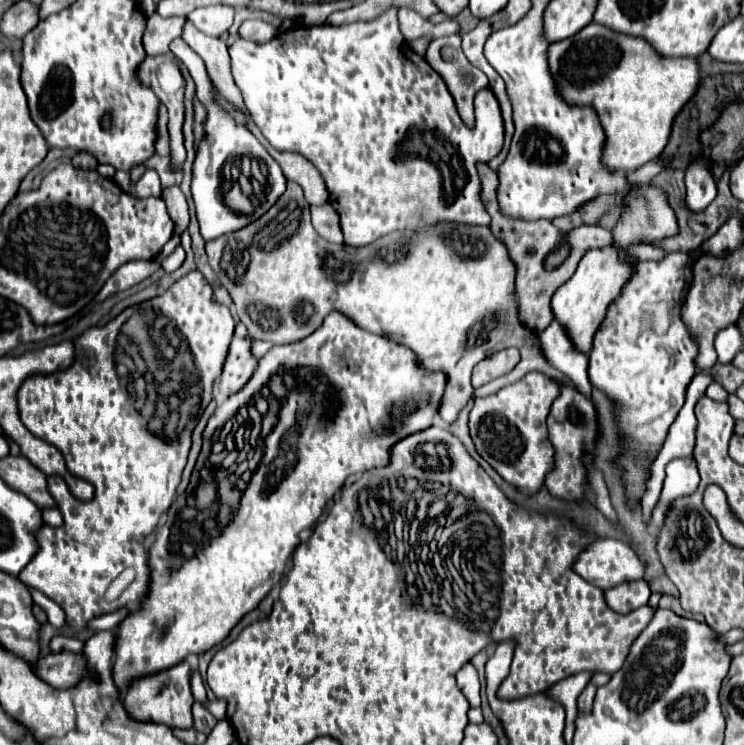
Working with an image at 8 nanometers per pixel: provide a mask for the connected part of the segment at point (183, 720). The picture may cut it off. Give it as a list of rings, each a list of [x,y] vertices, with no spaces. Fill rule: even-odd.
[[[187,661],[177,663],[169,669],[163,669],[153,675],[137,677],[131,685],[125,689],[125,699],[127,699],[127,711],[135,715],[135,719],[153,719],[155,723],[165,723],[169,727],[190,728],[193,726],[191,717],[191,705],[194,697],[191,695],[191,667]]]

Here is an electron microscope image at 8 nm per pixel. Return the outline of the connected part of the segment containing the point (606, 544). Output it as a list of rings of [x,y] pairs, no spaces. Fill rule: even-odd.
[[[599,539],[599,543],[593,543],[579,553],[571,569],[605,591],[619,583],[641,579],[645,565],[625,541]]]

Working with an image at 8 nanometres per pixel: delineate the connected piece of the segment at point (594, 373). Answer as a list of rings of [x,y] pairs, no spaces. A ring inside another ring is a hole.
[[[669,253],[661,261],[641,261],[631,283],[623,289],[623,295],[609,307],[607,319],[601,323],[599,331],[593,339],[593,349],[589,353],[589,379],[595,387],[605,391],[617,405],[619,425],[627,437],[627,453],[621,457],[621,465],[625,469],[627,493],[631,501],[639,501],[647,475],[643,471],[645,465],[651,463],[651,455],[661,449],[661,443],[667,437],[669,425],[675,421],[679,409],[685,403],[685,391],[691,379],[697,373],[695,357],[699,353],[699,345],[695,335],[691,335],[689,327],[681,319],[681,305],[687,289],[691,287],[691,267],[693,257],[687,253]]]

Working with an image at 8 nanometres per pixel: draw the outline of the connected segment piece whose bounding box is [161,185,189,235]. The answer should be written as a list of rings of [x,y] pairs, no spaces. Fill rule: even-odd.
[[[173,185],[161,193],[161,199],[165,201],[169,215],[175,223],[175,233],[181,235],[189,227],[189,209],[187,209],[185,195],[181,193],[181,189],[177,185]]]

